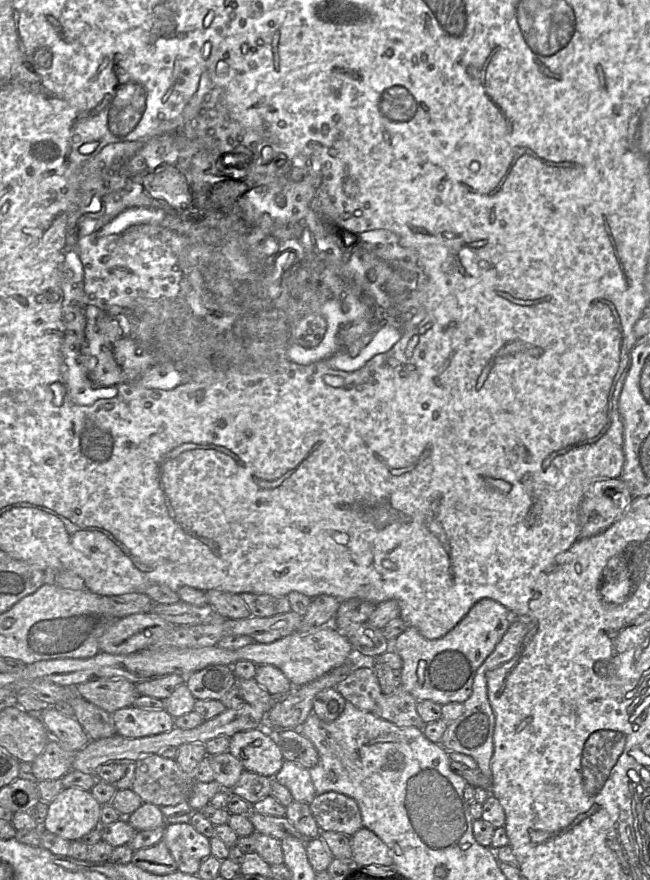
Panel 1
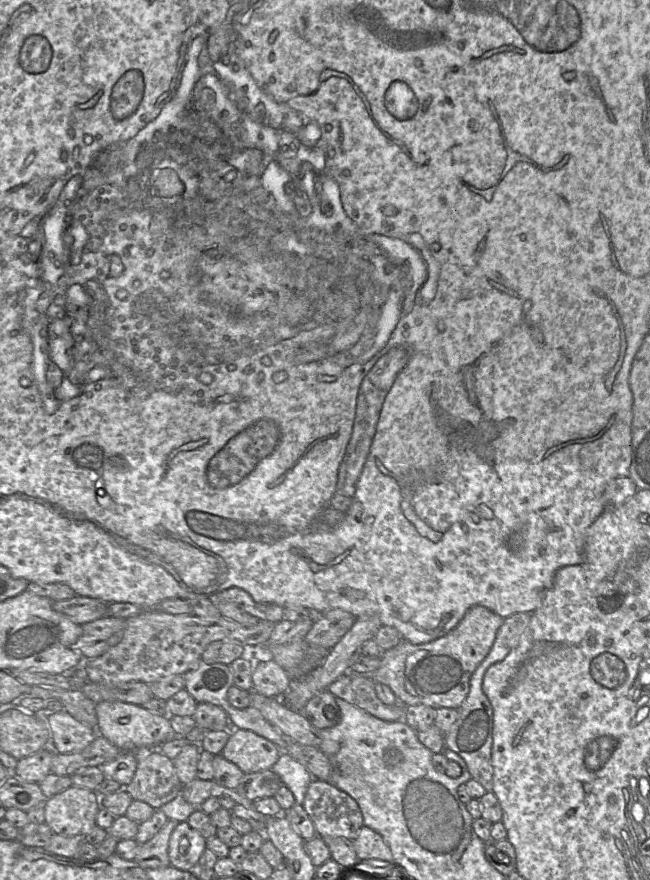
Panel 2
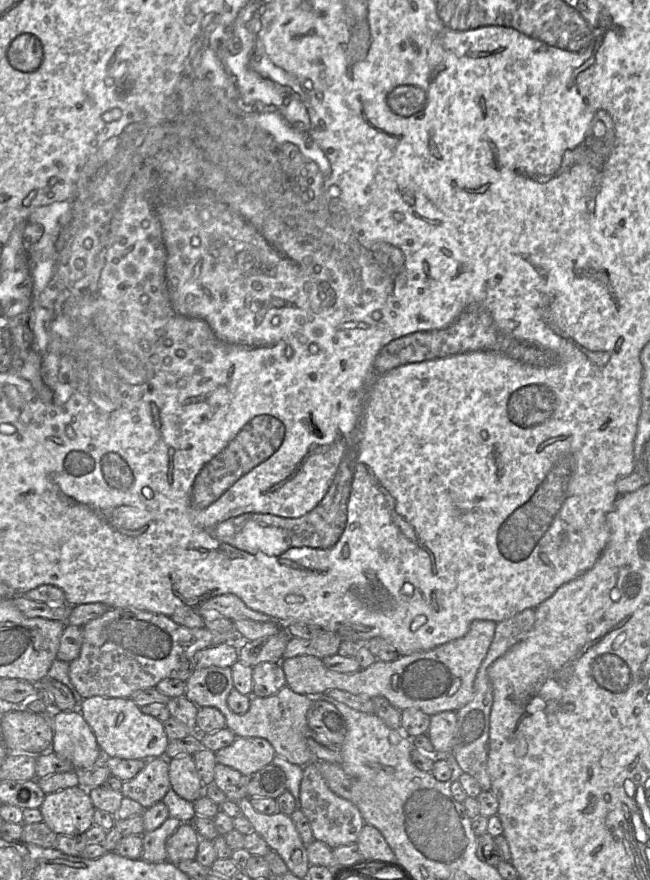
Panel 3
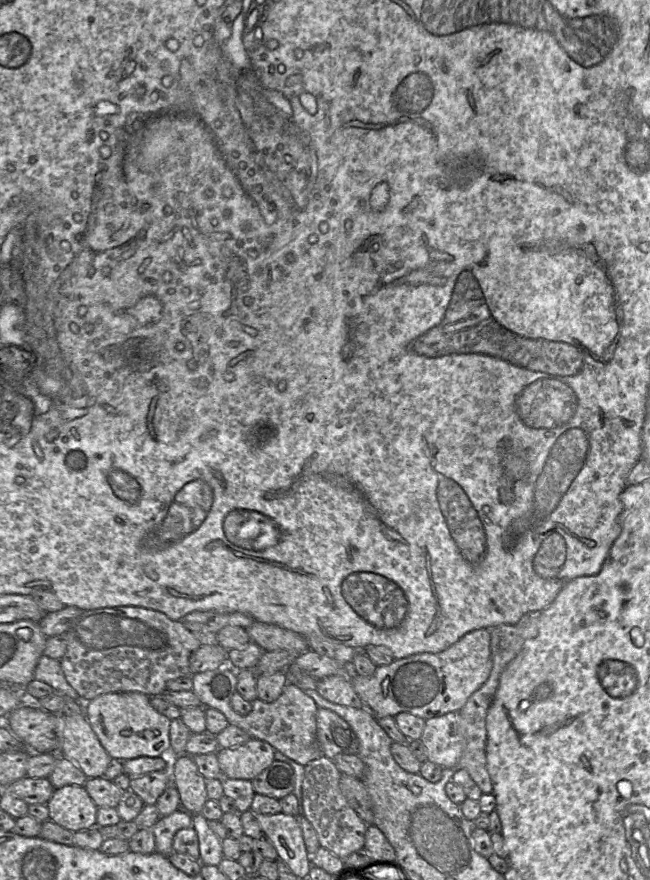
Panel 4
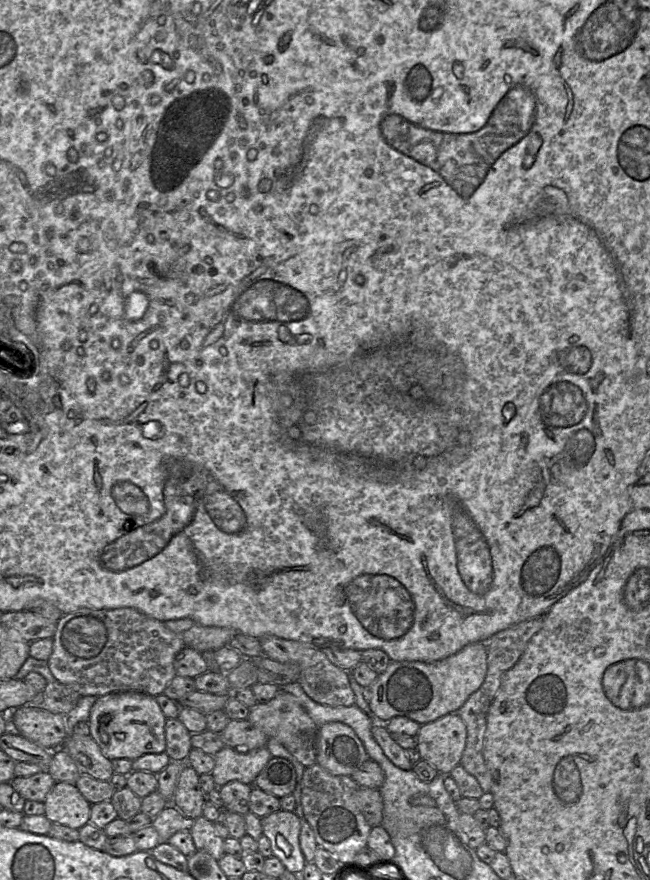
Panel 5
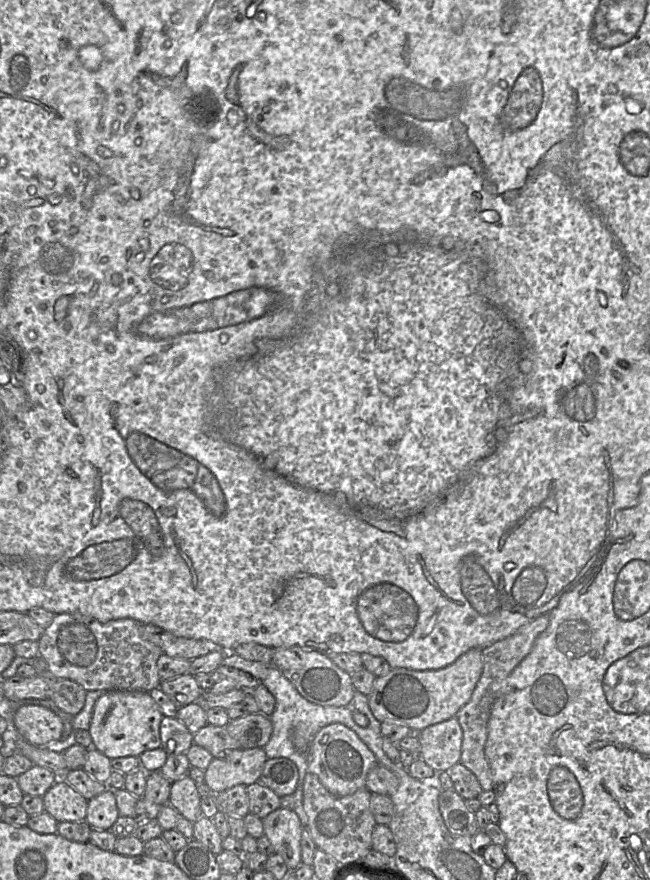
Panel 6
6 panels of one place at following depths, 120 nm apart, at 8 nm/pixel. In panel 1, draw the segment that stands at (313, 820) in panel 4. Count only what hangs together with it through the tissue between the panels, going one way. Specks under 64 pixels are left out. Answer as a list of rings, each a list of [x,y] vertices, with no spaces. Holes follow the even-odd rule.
[[[334,791],[319,794],[309,806],[320,831],[352,836],[363,827],[356,801],[344,794]]]

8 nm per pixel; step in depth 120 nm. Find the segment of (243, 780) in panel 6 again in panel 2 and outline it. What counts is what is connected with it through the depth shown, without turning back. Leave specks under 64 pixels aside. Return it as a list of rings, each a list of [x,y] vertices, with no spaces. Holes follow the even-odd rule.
[[[230,729],[229,739],[220,755],[238,766],[244,774],[250,774],[271,769],[282,752],[274,743],[250,730]]]

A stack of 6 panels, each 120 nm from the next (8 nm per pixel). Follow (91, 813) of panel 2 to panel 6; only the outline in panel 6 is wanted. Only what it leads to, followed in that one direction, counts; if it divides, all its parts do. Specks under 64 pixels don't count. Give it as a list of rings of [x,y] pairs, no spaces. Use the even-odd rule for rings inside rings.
[[[64,779],[58,781],[43,796],[44,811],[58,823],[86,819],[88,800]]]

